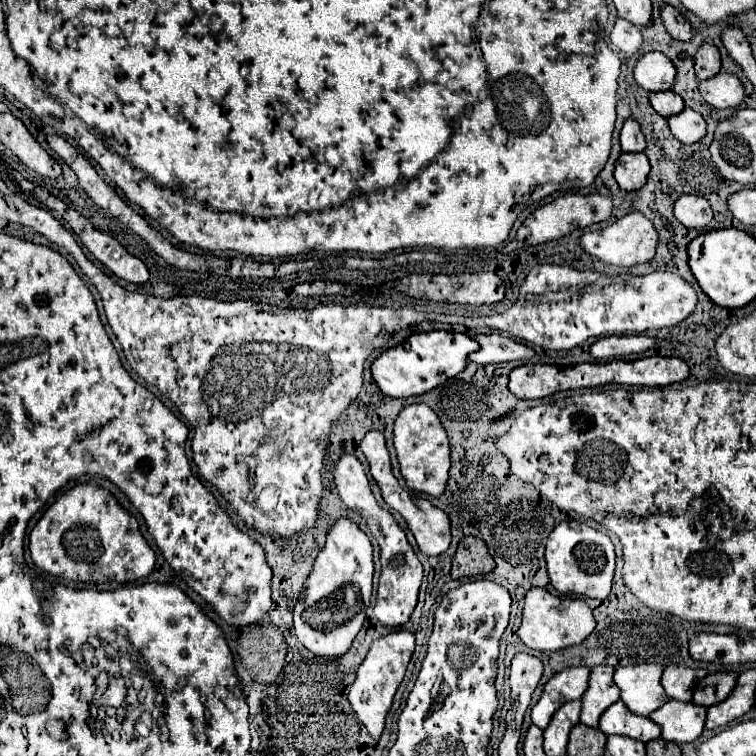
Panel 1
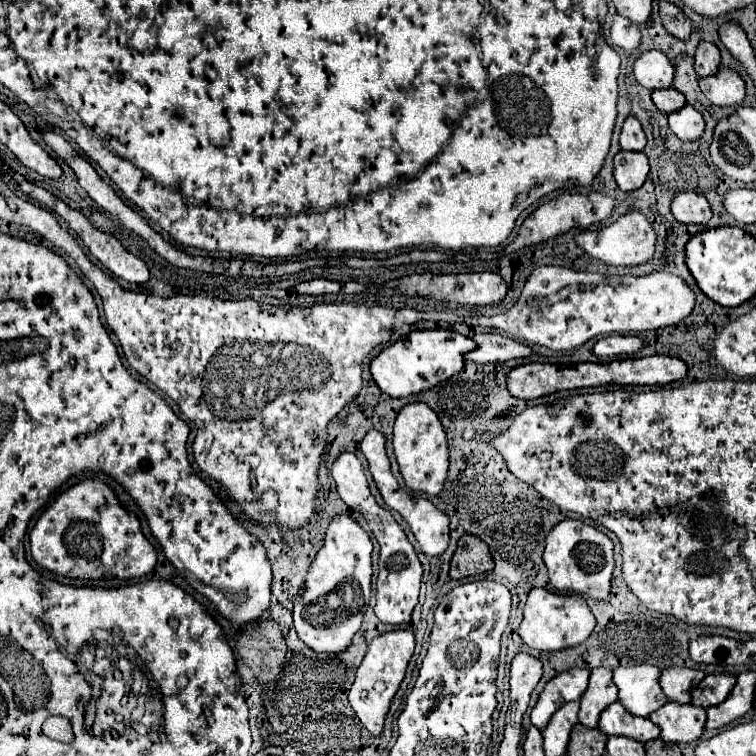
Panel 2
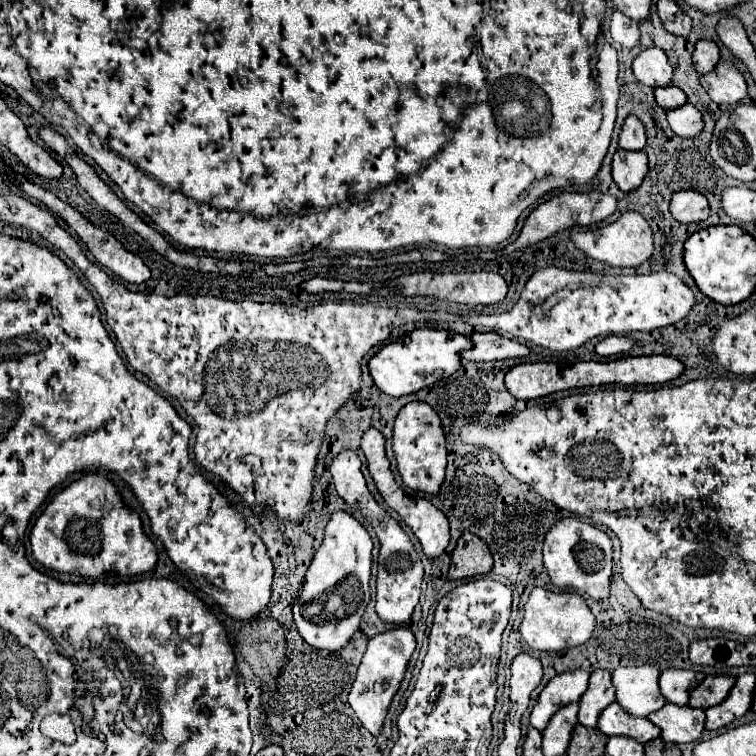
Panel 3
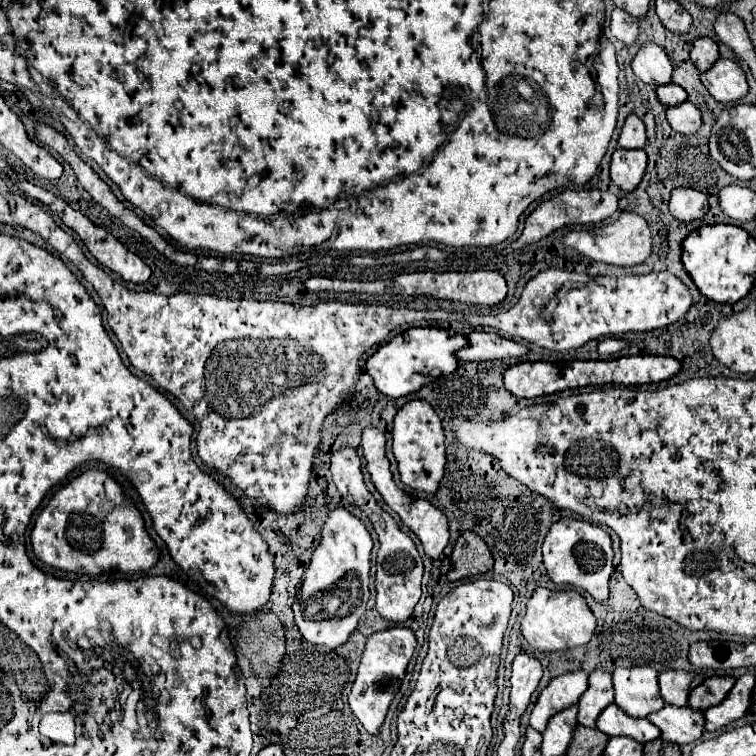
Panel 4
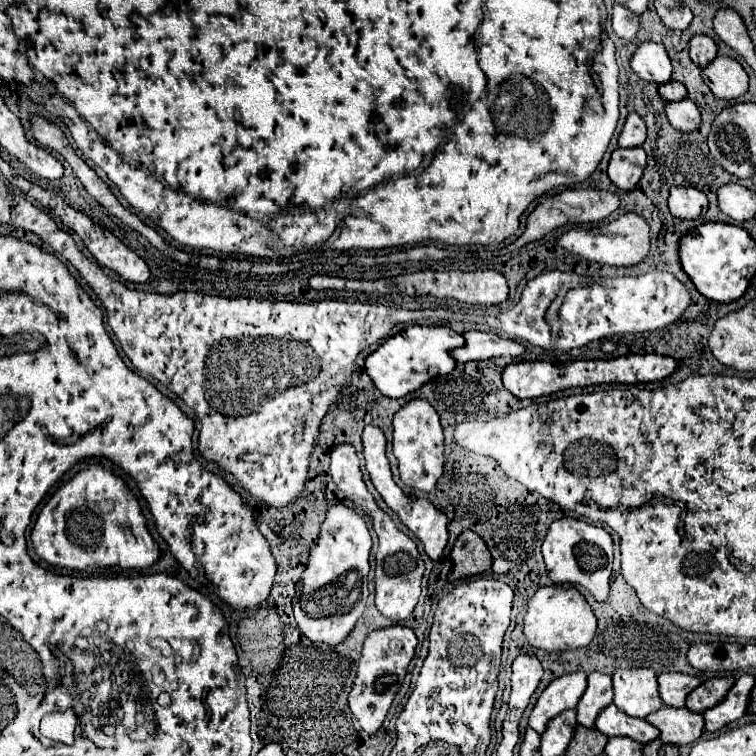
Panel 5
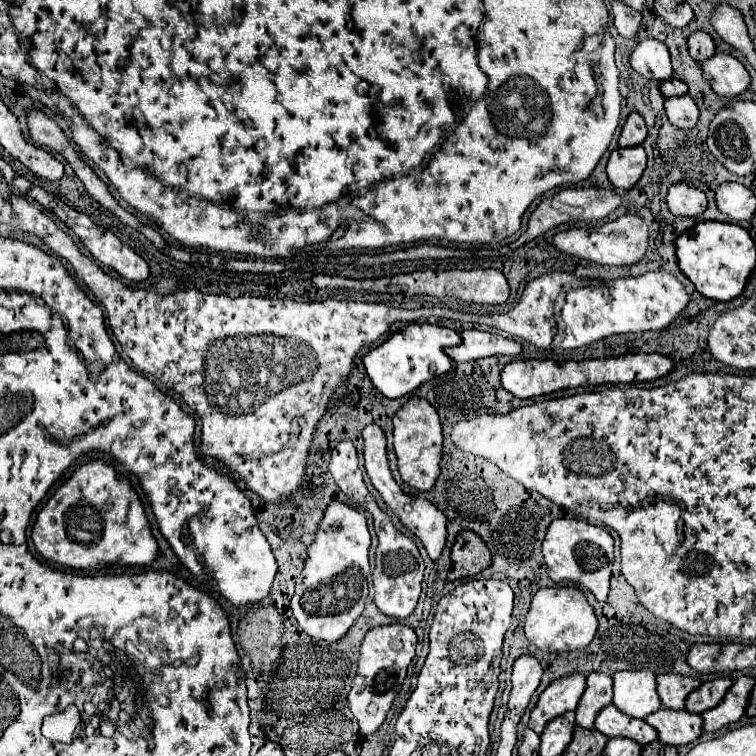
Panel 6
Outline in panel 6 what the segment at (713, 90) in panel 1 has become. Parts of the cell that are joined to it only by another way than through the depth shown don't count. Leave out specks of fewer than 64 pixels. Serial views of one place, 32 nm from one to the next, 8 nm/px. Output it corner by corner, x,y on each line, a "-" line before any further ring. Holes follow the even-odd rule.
716,52
712,58
702,62
706,78
710,78
712,90
720,96
738,96
750,84
750,74
734,56

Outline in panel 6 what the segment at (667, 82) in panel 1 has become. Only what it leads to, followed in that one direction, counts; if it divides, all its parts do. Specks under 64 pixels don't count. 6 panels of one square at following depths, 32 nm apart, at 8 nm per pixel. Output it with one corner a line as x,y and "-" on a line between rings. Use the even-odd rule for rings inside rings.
642,38
634,46
634,50
630,54
630,64
642,76
658,80
658,82
672,76
668,48
664,42
656,40
656,38

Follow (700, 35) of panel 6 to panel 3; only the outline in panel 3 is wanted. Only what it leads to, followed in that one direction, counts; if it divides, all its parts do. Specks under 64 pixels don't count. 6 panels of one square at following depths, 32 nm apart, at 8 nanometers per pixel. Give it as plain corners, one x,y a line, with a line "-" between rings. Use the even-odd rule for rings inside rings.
698,40
692,52
692,62
698,70
698,74
708,74
714,70
714,66
720,62
720,52
716,42
712,40

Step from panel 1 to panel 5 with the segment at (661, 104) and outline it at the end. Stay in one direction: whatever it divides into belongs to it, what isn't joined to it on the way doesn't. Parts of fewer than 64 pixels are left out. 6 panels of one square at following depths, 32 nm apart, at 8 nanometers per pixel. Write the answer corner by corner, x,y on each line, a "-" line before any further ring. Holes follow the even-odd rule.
670,80
666,84
660,84
658,88
660,96
664,102
672,102
672,100
678,100
678,98
684,98
686,96
686,86
676,82
676,80

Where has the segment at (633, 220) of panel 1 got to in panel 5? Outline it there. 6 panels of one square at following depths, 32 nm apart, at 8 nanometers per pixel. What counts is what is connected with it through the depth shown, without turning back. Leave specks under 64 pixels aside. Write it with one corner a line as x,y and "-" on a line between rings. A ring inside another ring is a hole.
622,214
618,220
608,222
600,228
594,230
582,230
582,228
572,228
568,232
564,232
562,236
558,236
556,240
564,250
578,254
582,258
588,258
592,262
600,262
600,264
610,264
610,266
634,266
638,262
642,262
648,254
650,248
650,228
644,222
642,216
638,214

